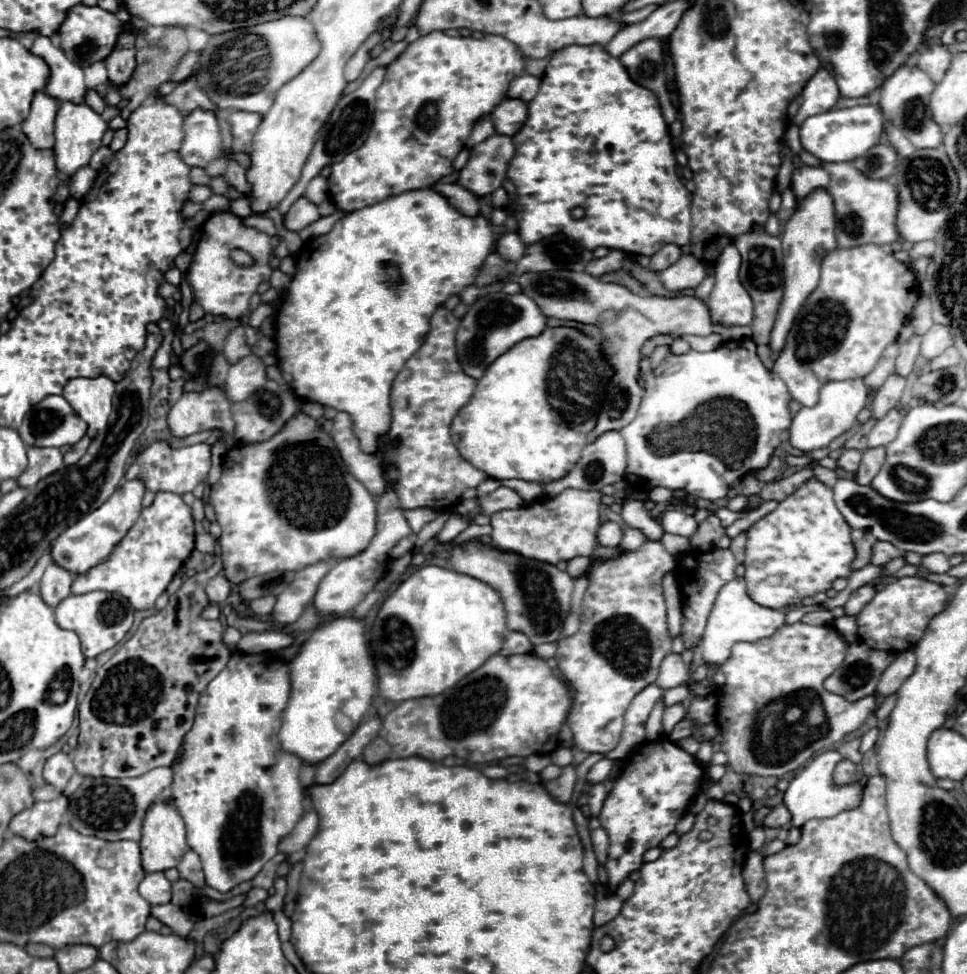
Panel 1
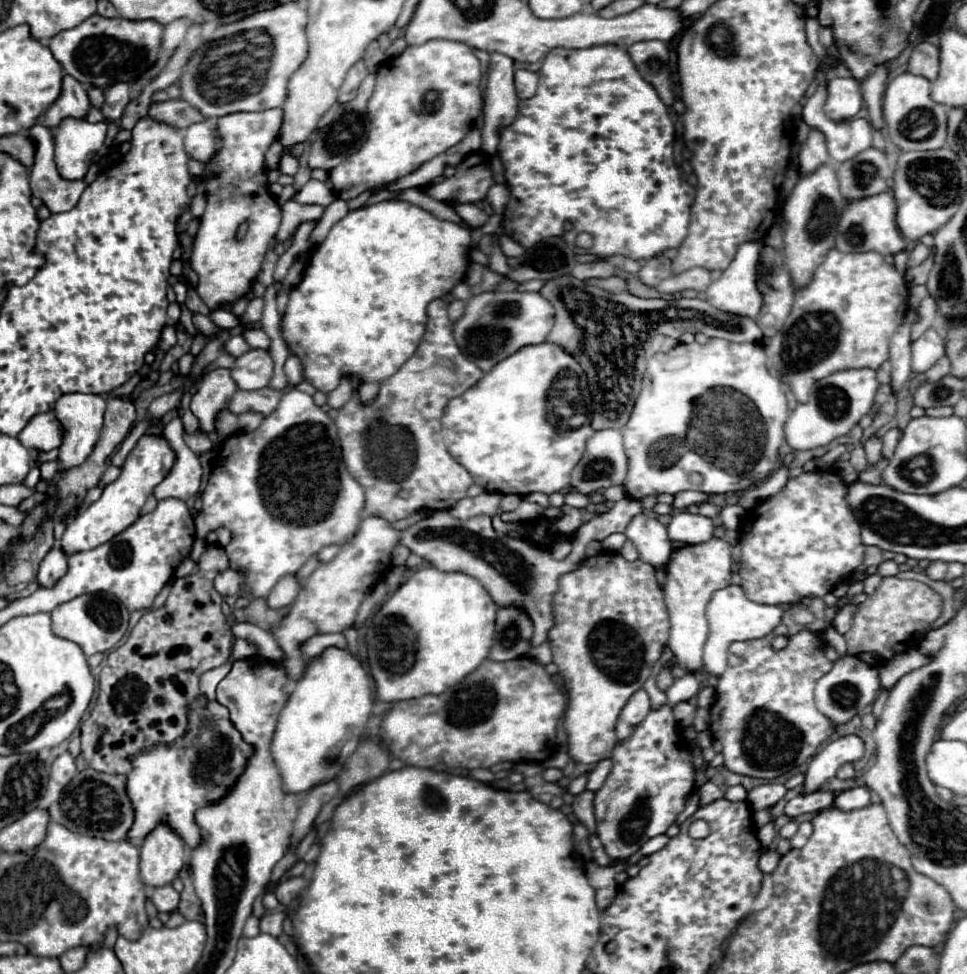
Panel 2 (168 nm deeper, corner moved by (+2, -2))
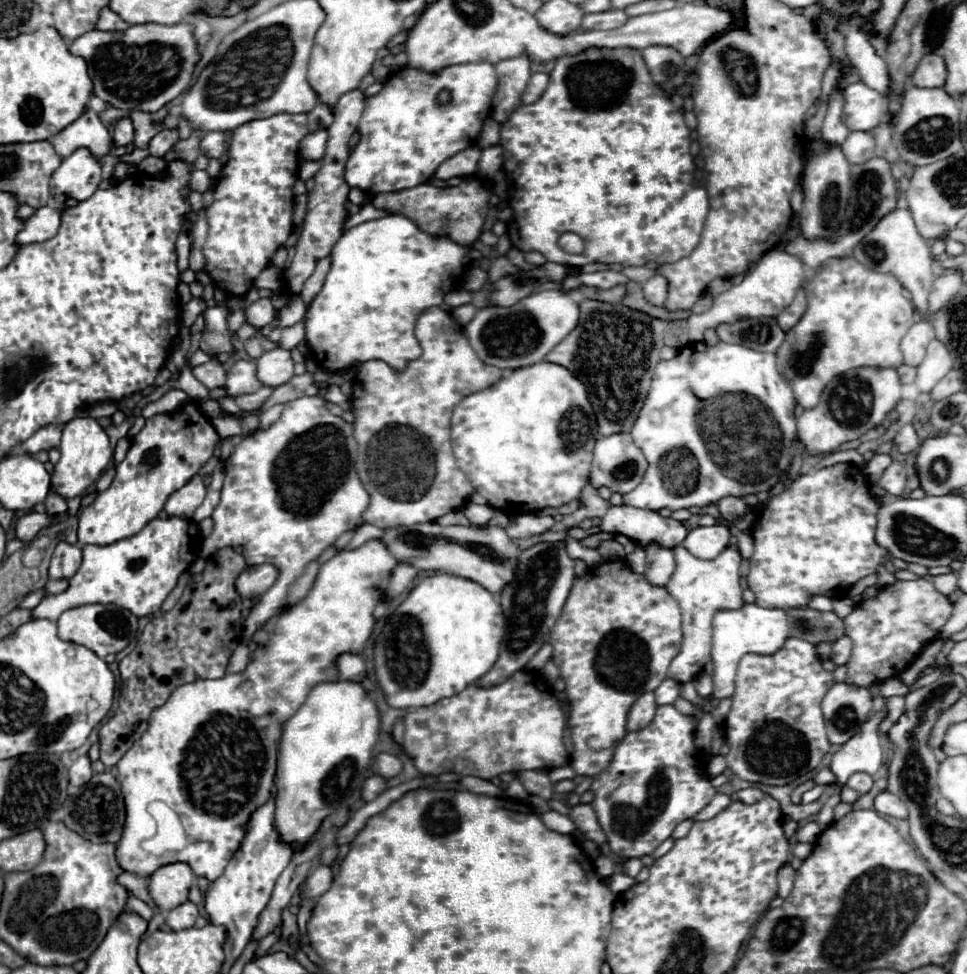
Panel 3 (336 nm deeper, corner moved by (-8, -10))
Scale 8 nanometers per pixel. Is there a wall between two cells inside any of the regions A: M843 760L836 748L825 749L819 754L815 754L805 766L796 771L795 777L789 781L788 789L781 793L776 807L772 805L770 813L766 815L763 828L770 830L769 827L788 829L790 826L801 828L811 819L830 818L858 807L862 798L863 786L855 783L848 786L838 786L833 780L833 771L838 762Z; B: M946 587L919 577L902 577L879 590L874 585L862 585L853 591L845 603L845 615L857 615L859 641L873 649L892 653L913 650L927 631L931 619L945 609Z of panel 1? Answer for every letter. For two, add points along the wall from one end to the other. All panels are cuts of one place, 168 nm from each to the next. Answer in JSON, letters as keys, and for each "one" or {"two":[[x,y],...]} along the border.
{"A":{"two":[[779,802],[789,812],[791,825]]},"B":{"two":[[877,590],[868,602],[857,614]]}}

